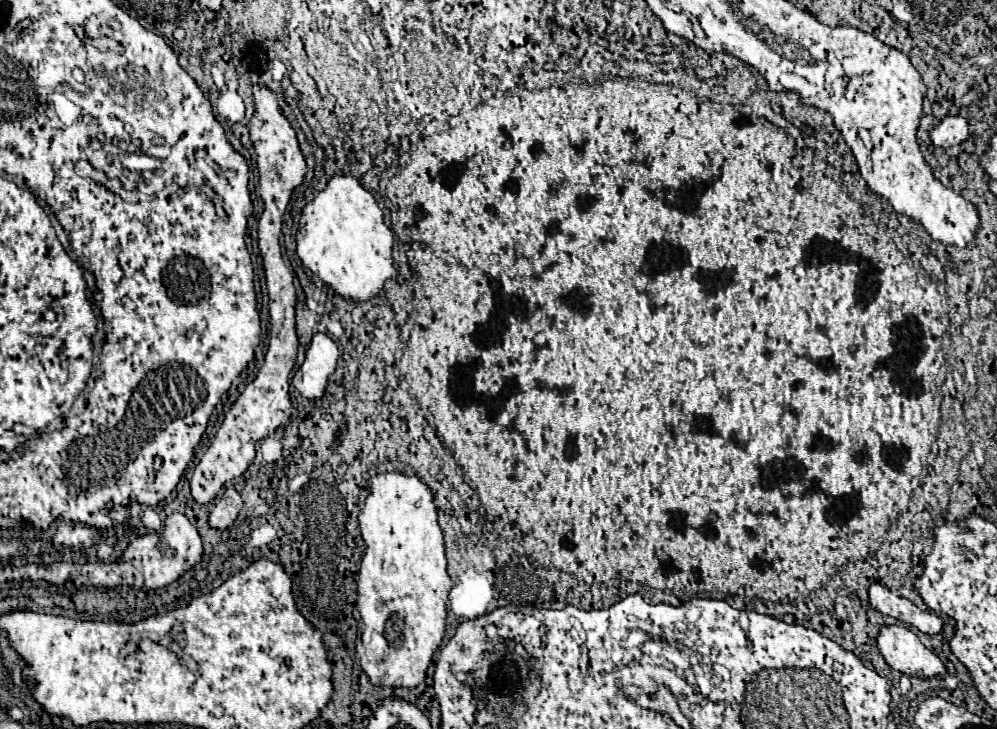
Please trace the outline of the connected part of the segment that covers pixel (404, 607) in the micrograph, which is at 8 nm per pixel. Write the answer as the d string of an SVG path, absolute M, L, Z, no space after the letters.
M396 471L378 473L368 483L368 499L358 515L358 523L366 543L356 599L362 617L356 641L360 665L376 685L416 687L426 677L432 655L444 639L446 601L452 589L452 579L446 573L444 535L438 525L434 491L418 475L402 475Z

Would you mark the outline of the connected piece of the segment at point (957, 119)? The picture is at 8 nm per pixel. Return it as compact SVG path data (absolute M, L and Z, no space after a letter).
M946 115L938 125L932 127L930 131L930 139L936 147L952 147L958 145L962 141L966 141L970 135L968 131L968 123L966 119L962 119L960 115Z

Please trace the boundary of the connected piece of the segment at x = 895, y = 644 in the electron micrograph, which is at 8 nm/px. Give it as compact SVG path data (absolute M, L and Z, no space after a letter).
M886 625L878 633L878 649L886 663L904 673L916 677L936 677L944 673L944 663L922 645L912 629L906 625Z

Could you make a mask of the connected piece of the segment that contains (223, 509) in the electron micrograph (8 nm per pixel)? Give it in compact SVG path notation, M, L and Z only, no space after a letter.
M228 487L224 495L214 501L214 507L210 511L210 521L208 521L210 527L228 529L238 517L240 509L242 509L242 497L236 493L234 487Z

